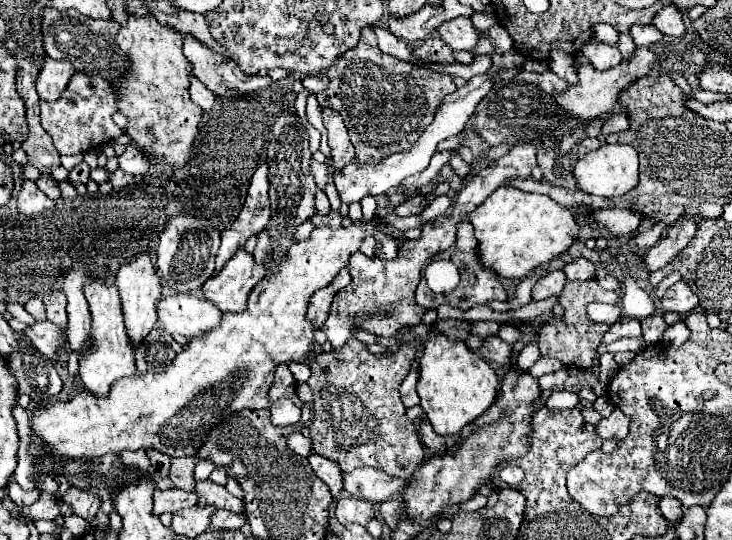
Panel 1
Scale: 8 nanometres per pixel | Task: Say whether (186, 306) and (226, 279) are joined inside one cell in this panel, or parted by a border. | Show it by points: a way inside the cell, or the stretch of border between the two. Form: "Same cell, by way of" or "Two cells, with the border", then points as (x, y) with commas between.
Two cells, with the border (201, 296), (203, 298), (209, 299), (212, 303), (214, 303), (214, 305), (218, 307), (218, 309), (223, 314)

